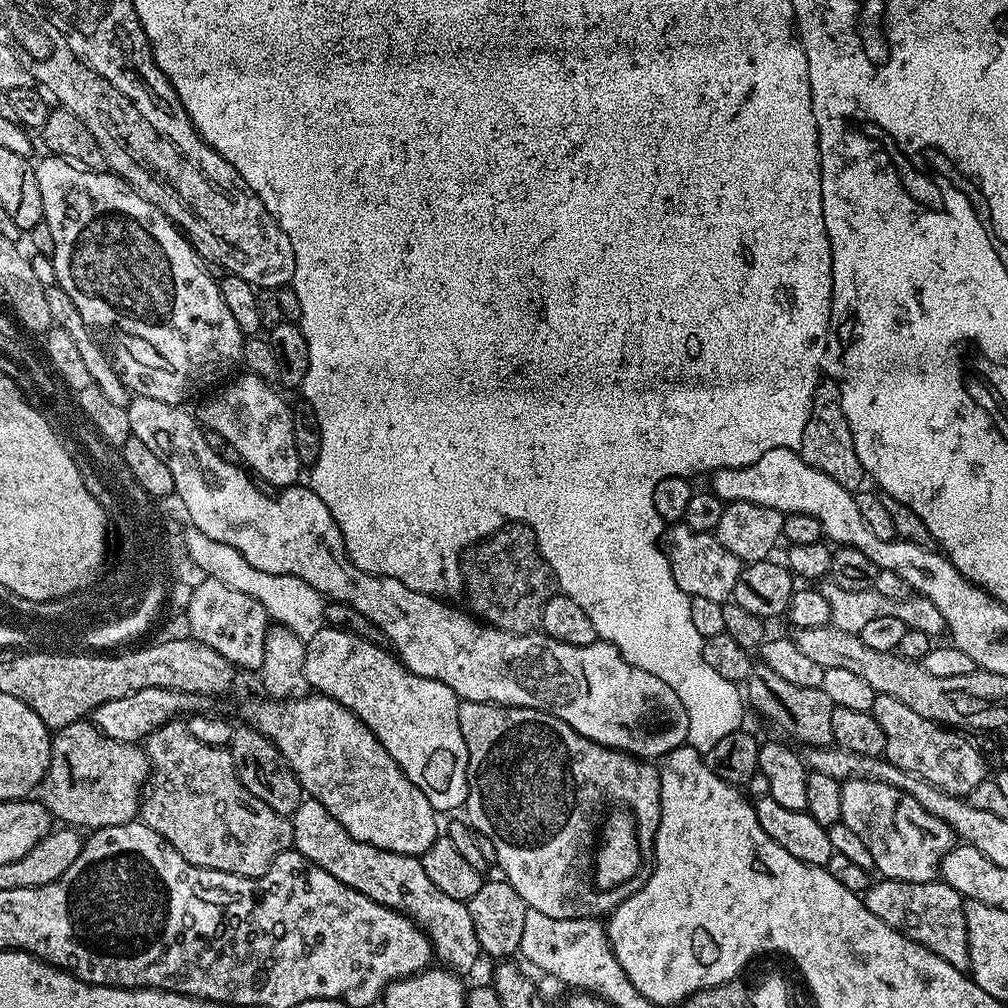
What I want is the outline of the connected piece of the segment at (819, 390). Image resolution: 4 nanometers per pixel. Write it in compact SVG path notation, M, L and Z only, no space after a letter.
M831 378L821 379L812 395L810 418L806 422L806 430L802 434L802 442L798 449L801 458L814 470L822 470L822 474L830 474L838 486L856 490L866 480L862 462L858 462L858 454L854 450L854 438L850 426L846 422L846 414L840 401L840 386Z

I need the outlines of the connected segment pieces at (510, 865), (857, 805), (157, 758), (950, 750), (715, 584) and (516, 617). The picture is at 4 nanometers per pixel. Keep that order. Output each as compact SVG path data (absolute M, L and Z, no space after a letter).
M460 700L458 706L458 726L462 730L462 738L468 751L468 793L462 812L473 832L490 838L494 844L503 879L507 880L529 908L538 910L538 914L547 914L550 918L573 920L574 918L607 917L626 898L630 898L646 882L652 873L654 853L656 851L656 831L660 821L660 769L655 763L644 758L630 756L619 752L616 748L607 748L574 730L562 718L554 718L554 714L546 714L533 708L519 708L509 704L487 704L486 702L470 702Z
M853 776L841 783L841 816L840 819L858 838L862 838L866 850L870 850L870 858L874 858L874 869L881 877L889 880L905 880L906 882L930 882L940 876L940 864L946 854L957 843L958 837L950 825L942 822L914 799L908 792L890 786L881 780L870 780L863 776Z
M174 719L148 735L146 751L150 771L139 823L170 842L186 862L252 880L266 874L274 858L293 847L291 819L270 810L242 786L227 747L198 742L187 723Z
M877 695L871 713L886 736L884 756L903 772L918 776L943 792L961 798L967 797L978 782L986 779L984 756L964 737L967 735L922 718L922 714L914 714L910 706L898 702L898 698L893 696Z
M683 522L673 524L662 537L664 556L670 562L670 570L674 574L674 582L690 598L714 598L727 601L734 590L734 582L738 582L738 574L742 562L722 542L716 540L710 532L695 532Z
M503 524L486 539L468 547L460 557L460 575L463 595L468 595L467 607L483 623L517 634L532 634L540 628L542 610L554 592L554 577L527 524Z

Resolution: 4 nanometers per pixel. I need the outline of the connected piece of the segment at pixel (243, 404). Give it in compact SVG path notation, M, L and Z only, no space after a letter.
M243 375L229 379L216 390L221 392L211 393L213 396L200 408L199 423L205 429L213 428L241 456L239 459L257 477L260 475L265 480L265 485L273 484L276 490L293 487L299 481L296 479L302 473L302 467L298 453L294 450L292 408L272 389L273 385L269 381L263 380L261 376Z

